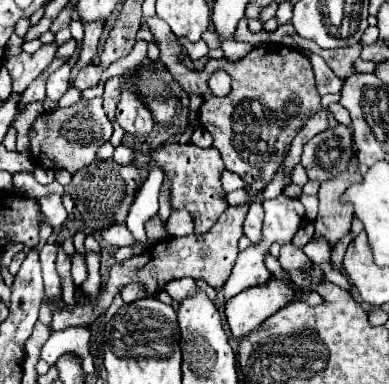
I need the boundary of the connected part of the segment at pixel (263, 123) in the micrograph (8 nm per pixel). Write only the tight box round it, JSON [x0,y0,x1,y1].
[146,17,322,197]

